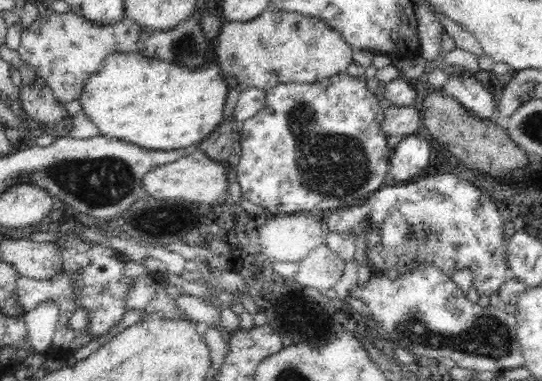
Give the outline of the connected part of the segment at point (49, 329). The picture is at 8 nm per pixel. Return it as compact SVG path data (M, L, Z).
M53 300L41 302L24 313L26 345L36 353L49 349L60 317L59 305Z

